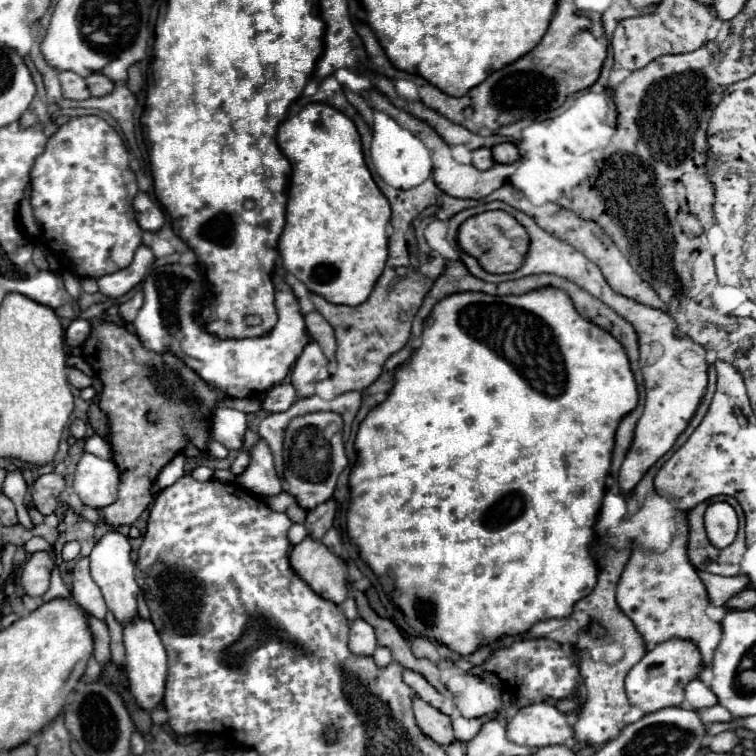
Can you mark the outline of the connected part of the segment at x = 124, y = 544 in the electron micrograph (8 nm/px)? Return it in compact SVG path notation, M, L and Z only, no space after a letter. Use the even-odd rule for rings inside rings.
M119 532L105 534L93 548L91 556L91 576L99 584L103 598L107 602L107 608L113 612L119 624L131 624L137 618L137 596L139 586L135 582L135 564L131 562L131 546L129 538Z

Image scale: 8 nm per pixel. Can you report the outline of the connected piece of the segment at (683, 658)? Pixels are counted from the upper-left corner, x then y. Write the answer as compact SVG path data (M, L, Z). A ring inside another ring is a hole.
M667 640L651 648L641 662L637 662L629 674L625 676L625 692L629 696L631 706L641 708L645 714L657 712L667 706L681 706L685 698L685 684L701 674L701 656L693 642L689 640Z

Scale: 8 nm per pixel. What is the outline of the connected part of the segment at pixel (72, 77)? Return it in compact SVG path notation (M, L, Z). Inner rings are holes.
M59 72L59 80L61 80L61 88L63 88L65 98L85 100L85 98L91 96L85 80L79 74L75 74L75 72Z

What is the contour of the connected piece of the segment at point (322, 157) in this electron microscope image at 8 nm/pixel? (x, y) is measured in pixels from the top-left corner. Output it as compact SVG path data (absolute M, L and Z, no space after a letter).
M307 104L295 118L289 118L279 126L277 144L293 168L287 200L287 224L277 244L285 270L301 280L309 292L319 294L331 304L363 304L385 268L391 208L365 164L355 124L329 104Z

